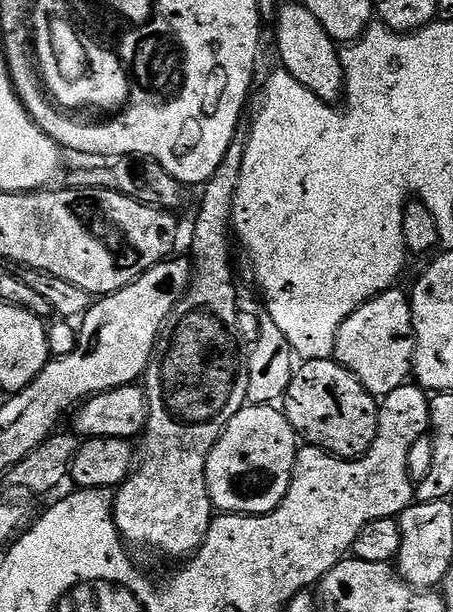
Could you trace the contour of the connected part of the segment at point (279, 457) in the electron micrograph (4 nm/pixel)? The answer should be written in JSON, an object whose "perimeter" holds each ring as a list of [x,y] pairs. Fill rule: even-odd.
{"perimeter":[[[245,404],[216,440],[206,463],[206,487],[221,514],[259,515],[274,511],[290,487],[298,438],[276,405]]]}

